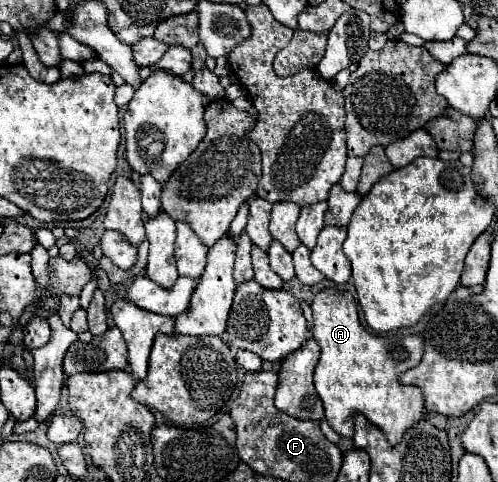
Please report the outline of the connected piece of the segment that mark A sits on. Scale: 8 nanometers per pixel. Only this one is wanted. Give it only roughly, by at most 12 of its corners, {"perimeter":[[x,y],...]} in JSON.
{"perimeter":[[319,291],[315,389],[353,437],[363,413],[395,445],[423,417],[401,385],[423,335],[373,335],[349,291]]}

